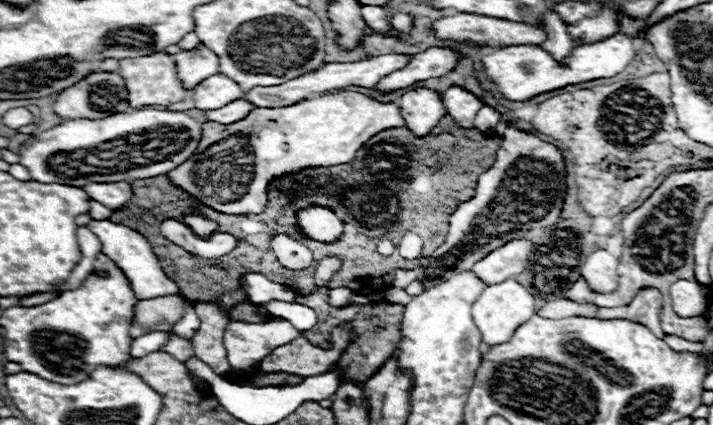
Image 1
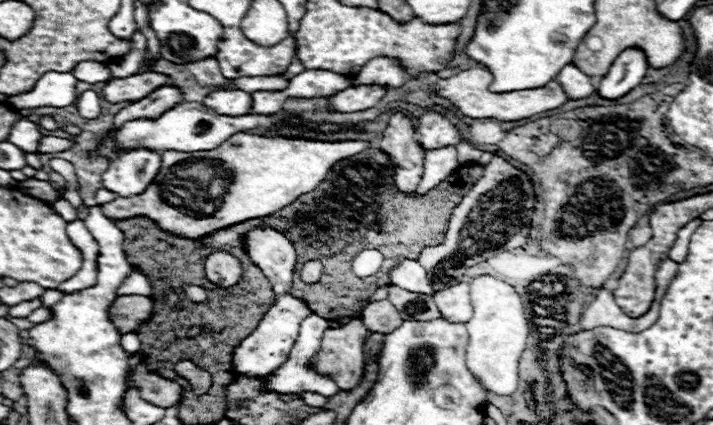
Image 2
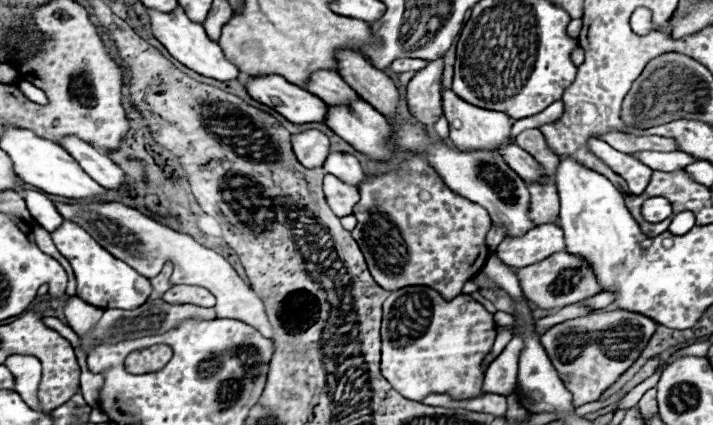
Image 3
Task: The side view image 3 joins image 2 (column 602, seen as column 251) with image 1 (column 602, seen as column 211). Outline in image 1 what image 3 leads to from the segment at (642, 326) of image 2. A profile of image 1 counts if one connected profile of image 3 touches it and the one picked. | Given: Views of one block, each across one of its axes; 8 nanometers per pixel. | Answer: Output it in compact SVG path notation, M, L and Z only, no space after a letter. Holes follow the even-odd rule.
M596 250L582 264L582 276L586 278L592 290L612 292L614 286L618 286L616 266L618 266L618 258L614 258L606 250Z

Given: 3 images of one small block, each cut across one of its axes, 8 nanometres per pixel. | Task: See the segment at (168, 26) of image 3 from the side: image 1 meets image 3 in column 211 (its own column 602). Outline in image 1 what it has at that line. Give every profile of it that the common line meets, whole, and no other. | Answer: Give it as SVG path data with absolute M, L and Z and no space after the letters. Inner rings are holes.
M618 32L616 36L592 42L592 44L574 44L570 56L566 60L554 60L542 46L538 44L520 44L506 46L482 58L484 72L498 86L498 90L510 100L528 100L536 94L550 92L568 84L578 84L596 78L610 78L620 74L634 58L636 50L632 38Z

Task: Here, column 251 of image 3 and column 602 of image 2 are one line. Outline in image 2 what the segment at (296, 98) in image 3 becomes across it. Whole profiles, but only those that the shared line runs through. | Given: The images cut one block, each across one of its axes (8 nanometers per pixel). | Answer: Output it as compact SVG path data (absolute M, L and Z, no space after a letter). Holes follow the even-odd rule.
M628 48L614 60L608 74L602 78L598 92L604 98L624 96L626 92L640 84L646 70L648 70L646 54L640 48Z

